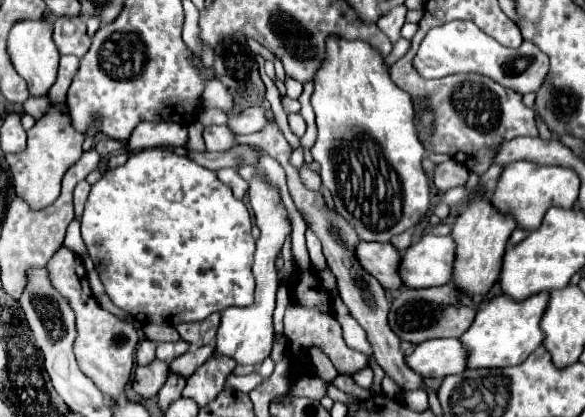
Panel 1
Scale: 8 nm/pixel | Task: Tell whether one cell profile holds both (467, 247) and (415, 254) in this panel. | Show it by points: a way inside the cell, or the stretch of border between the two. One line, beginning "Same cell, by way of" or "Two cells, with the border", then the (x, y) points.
Two cells, with the border (449, 232), (451, 236), (454, 238), (455, 246), (457, 249), (457, 260), (455, 260), (455, 265), (453, 268), (453, 279), (451, 280), (451, 282)

